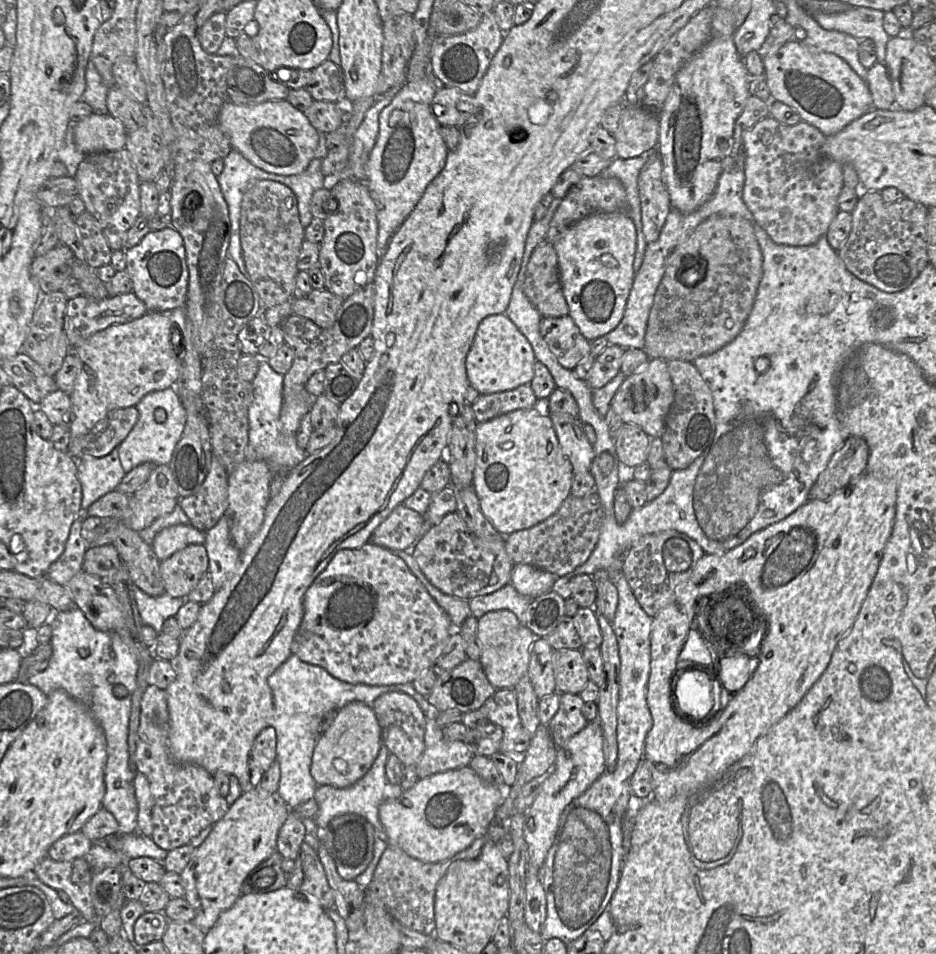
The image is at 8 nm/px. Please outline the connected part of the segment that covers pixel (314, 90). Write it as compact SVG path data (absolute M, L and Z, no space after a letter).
M327 59L312 70L311 79L304 88L316 101L335 103L344 95L342 70Z

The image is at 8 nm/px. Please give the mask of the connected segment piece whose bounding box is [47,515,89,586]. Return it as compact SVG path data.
M84 515L73 522L64 552L48 569L47 577L57 584L66 586L83 570L85 553L89 548L81 533L83 521Z

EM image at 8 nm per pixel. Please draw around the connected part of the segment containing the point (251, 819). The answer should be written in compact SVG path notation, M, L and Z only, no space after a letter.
M251 788L242 793L223 818L213 825L210 834L195 848L180 874L185 887L184 898L195 910L192 922L196 926L208 931L220 914L233 906L242 895L242 884L247 875L277 851L278 832L291 811L301 818L313 818L318 806L314 798L311 798L290 809L277 794Z

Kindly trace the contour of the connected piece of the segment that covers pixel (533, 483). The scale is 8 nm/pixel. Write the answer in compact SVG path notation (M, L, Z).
M536 407L514 410L489 421L478 423L476 429L476 452L477 461L474 471L473 487L479 498L483 513L495 529L503 536L509 536L516 531L531 528L548 519L558 511L563 501L571 494L571 487L574 479L573 465L563 452L550 415L542 415Z

